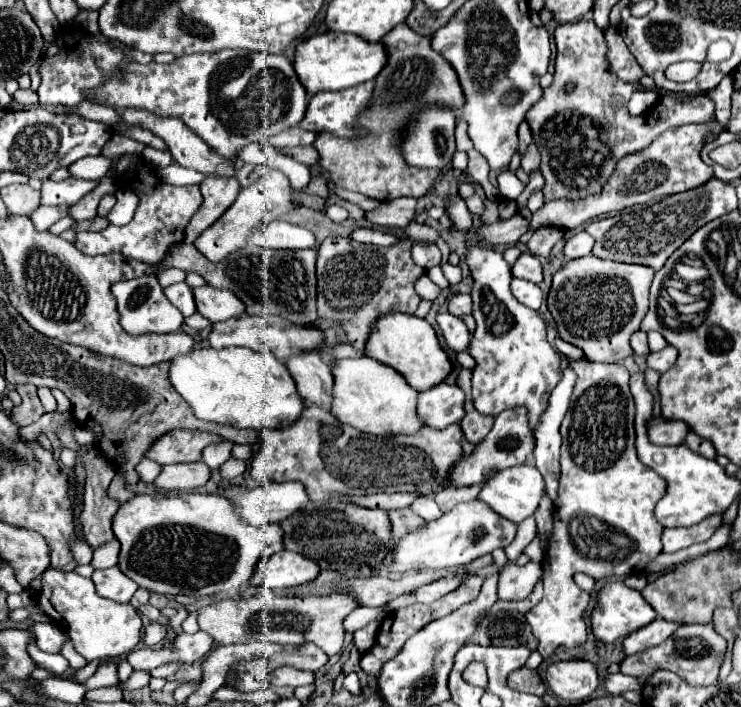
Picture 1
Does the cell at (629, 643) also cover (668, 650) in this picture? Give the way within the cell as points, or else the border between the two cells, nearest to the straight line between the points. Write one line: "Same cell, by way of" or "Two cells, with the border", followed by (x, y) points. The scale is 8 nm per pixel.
Two cells, with the border (627, 655), (633, 656), (644, 652), (644, 650), (659, 646), (664, 640), (671, 638), (672, 634), (675, 634), (681, 625)

